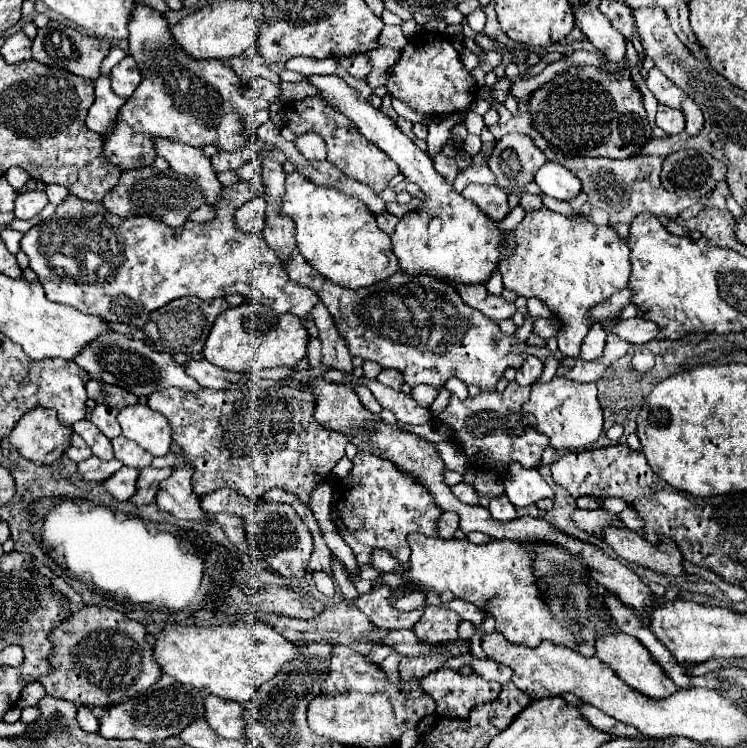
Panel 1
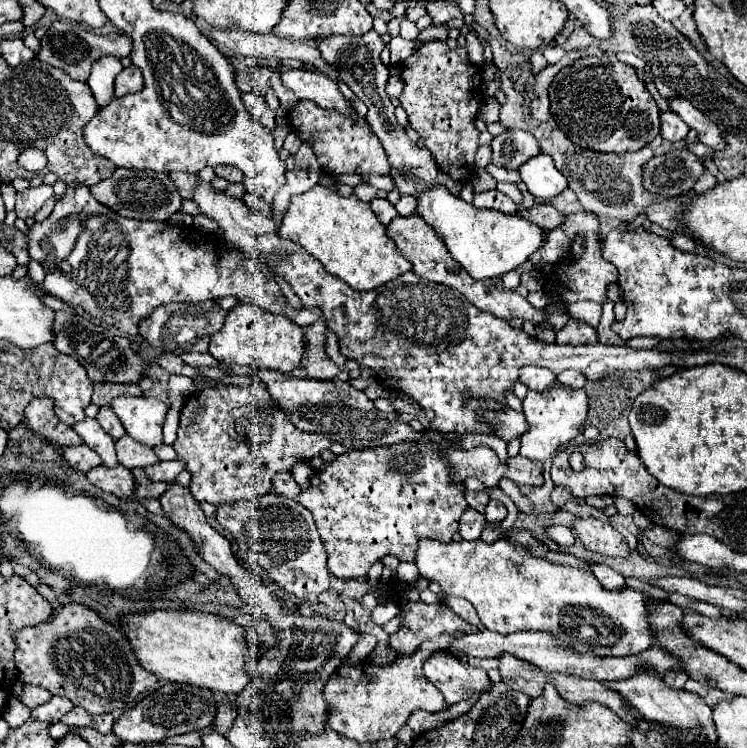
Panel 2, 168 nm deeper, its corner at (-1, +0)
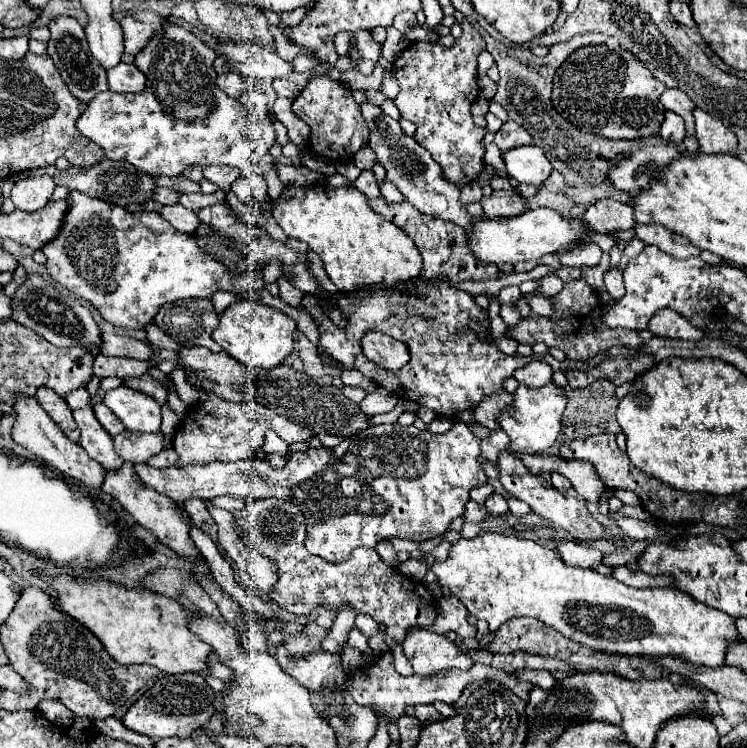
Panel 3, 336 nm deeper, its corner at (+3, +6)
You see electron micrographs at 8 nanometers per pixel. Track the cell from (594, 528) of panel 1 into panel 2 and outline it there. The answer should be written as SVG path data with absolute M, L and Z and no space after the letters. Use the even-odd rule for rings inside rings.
M548 526L546 534L550 540L554 540L556 544L560 544L564 548L572 546L572 530L566 526Z

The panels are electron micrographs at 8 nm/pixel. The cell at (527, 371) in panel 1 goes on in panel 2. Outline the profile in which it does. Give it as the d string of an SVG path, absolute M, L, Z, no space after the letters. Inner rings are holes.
M524 366L520 370L520 382L526 384L534 392L544 392L556 382L556 374L548 372L546 368L536 368L536 366Z

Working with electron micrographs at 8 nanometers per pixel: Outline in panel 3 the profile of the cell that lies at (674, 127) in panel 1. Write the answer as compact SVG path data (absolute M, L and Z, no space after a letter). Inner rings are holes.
M666 112L666 114L664 114L662 128L660 128L660 136L664 138L664 142L682 144L684 136L686 136L682 116L678 116L678 114L674 114L674 112Z

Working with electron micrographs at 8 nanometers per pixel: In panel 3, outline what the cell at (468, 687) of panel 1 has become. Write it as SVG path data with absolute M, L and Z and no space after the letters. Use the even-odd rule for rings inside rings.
M414 630L404 640L404 656L414 668L414 674L430 678L448 668L470 668L474 660L442 634Z

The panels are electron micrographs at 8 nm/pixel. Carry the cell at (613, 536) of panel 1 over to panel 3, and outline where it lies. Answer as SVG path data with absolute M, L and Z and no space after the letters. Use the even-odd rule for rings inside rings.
M504 452L500 454L500 462L498 462L498 468L500 468L500 482L502 486L518 500L526 502L538 516L542 516L544 520L548 520L550 524L554 524L556 528L564 528L572 538L584 542L584 544L594 544L596 540L602 540L606 538L606 528L588 512L586 504L578 498L572 498L572 496L564 496L560 494L548 480L544 480L542 476L534 476L530 474L530 470L520 462L520 458L516 458L514 454L510 452Z

